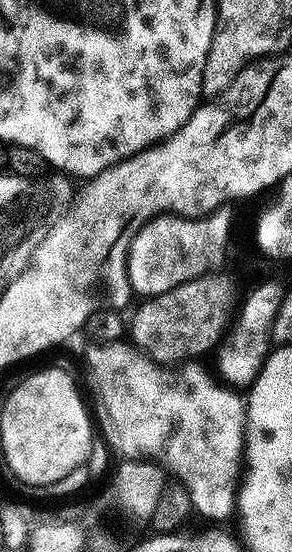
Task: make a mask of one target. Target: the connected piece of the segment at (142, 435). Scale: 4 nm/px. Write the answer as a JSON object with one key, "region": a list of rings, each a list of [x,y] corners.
{"region":[[[121,340],[106,341],[102,345],[90,345],[86,349],[86,369],[90,372],[90,381],[94,384],[94,389],[98,392],[98,401],[102,404],[102,409],[106,412],[106,417],[110,420],[110,425],[114,428],[114,441],[118,444],[118,449],[123,458],[126,459],[158,459],[162,456],[161,462],[165,465],[167,470],[171,469],[175,475],[179,477],[181,488],[188,491],[188,495],[194,504],[194,513],[197,516],[207,517],[208,520],[214,521],[210,523],[222,523],[218,521],[226,521],[233,513],[236,513],[236,506],[240,501],[240,479],[238,483],[238,476],[240,478],[244,473],[244,450],[247,448],[247,430],[248,420],[246,413],[246,401],[243,398],[238,398],[233,388],[227,387],[225,384],[213,381],[204,370],[201,369],[198,363],[186,363],[181,366],[171,377],[165,377],[161,368],[155,367],[145,356],[142,355],[134,347],[133,344],[126,343],[122,345]]]}

